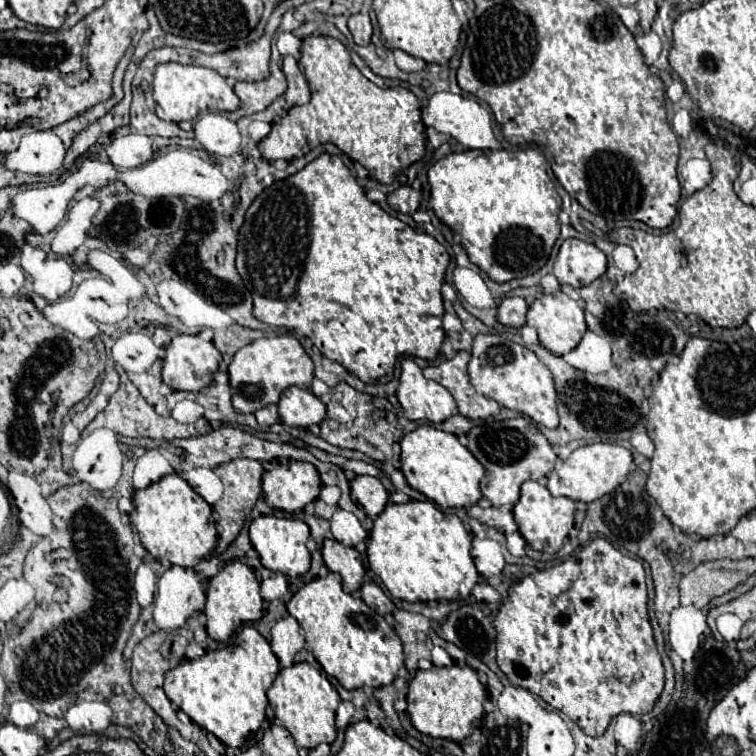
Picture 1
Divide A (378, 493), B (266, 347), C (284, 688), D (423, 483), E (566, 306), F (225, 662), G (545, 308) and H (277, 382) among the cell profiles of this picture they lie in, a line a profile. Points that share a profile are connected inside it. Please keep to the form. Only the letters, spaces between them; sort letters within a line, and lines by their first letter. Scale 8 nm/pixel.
A
B H
C
D
E G
F

